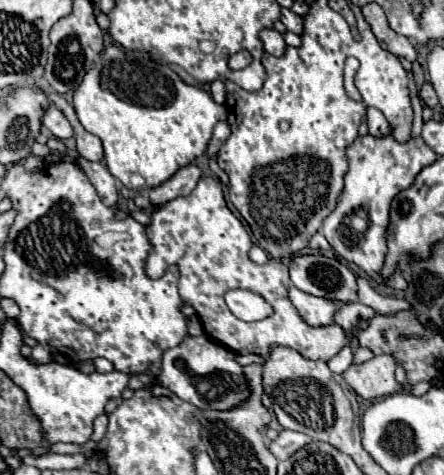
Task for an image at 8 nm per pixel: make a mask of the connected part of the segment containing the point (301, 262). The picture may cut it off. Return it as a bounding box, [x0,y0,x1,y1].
[290,254,358,302]

